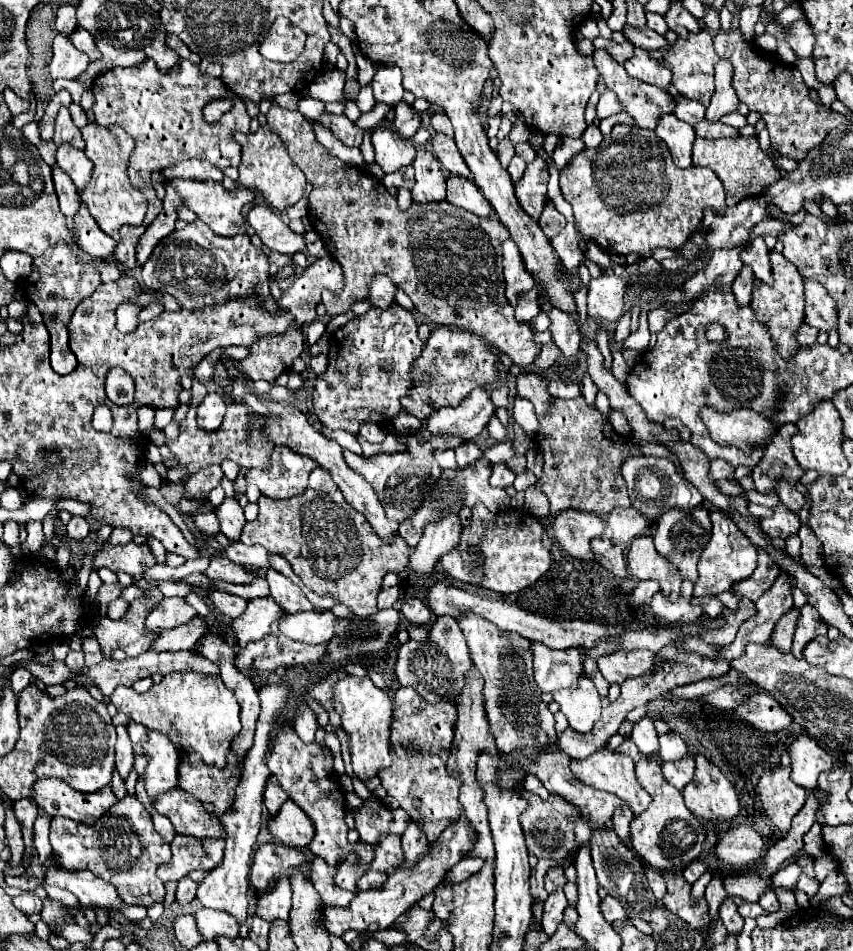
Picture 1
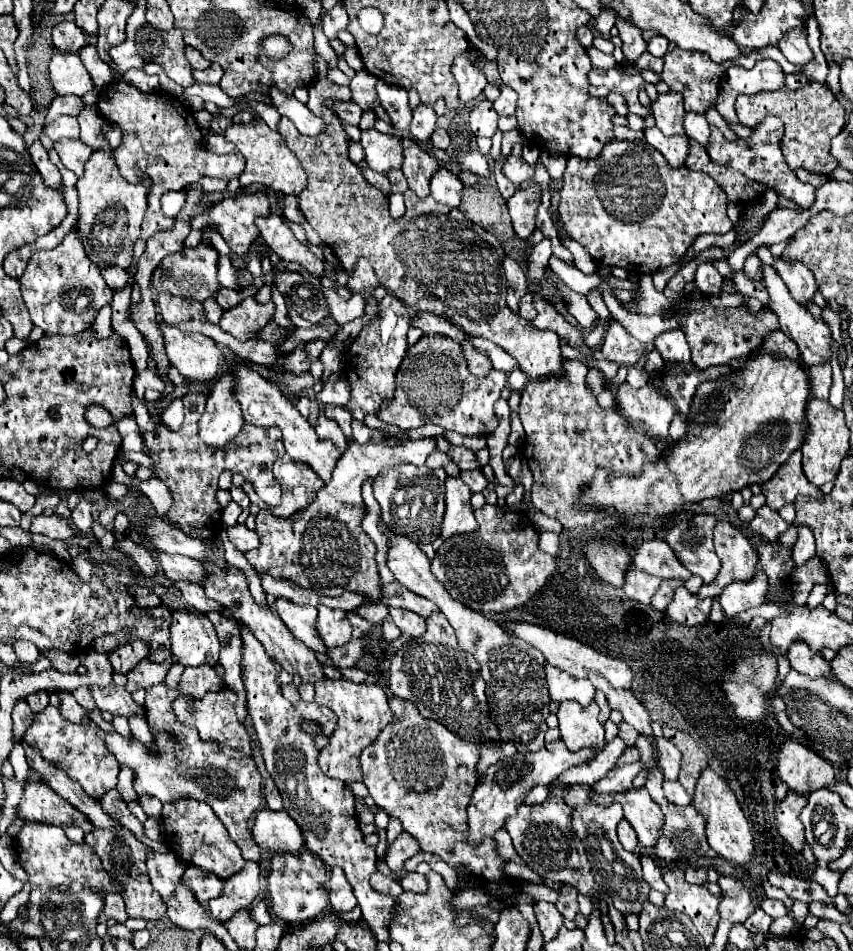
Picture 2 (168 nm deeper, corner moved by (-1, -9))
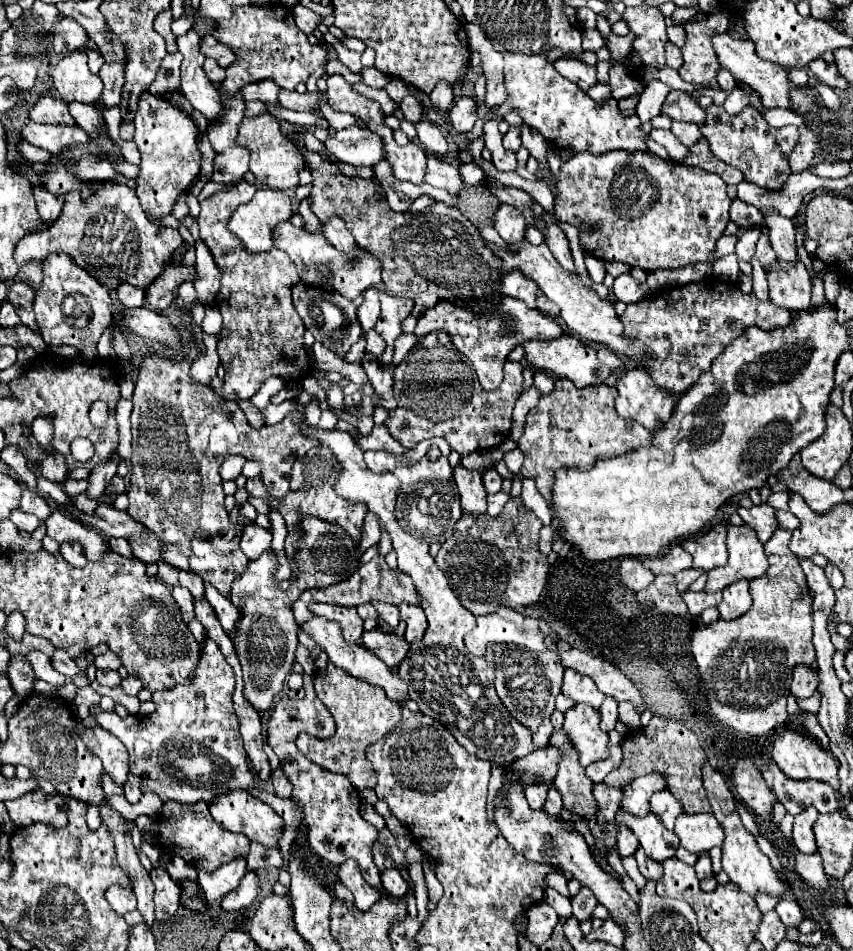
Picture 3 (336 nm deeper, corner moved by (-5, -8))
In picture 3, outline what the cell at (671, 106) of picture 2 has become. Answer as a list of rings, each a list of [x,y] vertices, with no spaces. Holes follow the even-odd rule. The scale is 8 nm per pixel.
[[[672,121],[670,131],[686,145],[690,147],[692,143],[696,143],[700,139],[700,129],[696,123],[682,123],[682,121]]]

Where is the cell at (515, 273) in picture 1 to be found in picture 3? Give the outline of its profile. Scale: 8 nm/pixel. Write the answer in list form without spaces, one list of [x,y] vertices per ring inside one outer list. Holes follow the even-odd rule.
[[[512,269],[508,275],[504,275],[504,287],[502,287],[502,293],[508,295],[508,297],[516,297],[516,299],[522,299],[526,301],[526,305],[534,305],[534,299],[536,299],[536,291],[538,291],[538,285],[524,277],[524,273],[520,273],[520,269]]]

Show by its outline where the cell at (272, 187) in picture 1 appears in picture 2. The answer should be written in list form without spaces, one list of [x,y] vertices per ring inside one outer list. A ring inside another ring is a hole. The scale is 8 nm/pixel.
[[[252,120],[248,124],[232,124],[226,130],[226,140],[234,142],[238,152],[246,158],[246,168],[240,174],[242,186],[250,186],[258,182],[284,196],[290,196],[290,194],[298,196],[306,188],[306,174],[298,158],[292,154],[292,150],[288,150],[282,136],[276,130],[270,130],[264,120]]]

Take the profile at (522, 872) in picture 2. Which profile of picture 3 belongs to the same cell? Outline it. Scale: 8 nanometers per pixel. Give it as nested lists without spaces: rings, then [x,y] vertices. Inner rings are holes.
[[[554,871],[554,873],[548,873],[548,875],[546,875],[546,885],[548,885],[548,887],[556,889],[560,895],[566,895],[566,897],[570,897],[566,883],[568,883],[568,881],[566,881],[564,873],[558,873],[558,871]]]

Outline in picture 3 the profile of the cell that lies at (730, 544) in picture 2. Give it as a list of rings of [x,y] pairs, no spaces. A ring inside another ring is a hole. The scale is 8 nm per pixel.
[[[748,525],[742,527],[728,527],[726,535],[726,547],[728,547],[728,563],[720,569],[712,569],[708,573],[706,591],[722,591],[730,583],[738,579],[756,579],[768,571],[768,561],[762,549],[762,543],[758,541],[756,533],[748,529]]]

